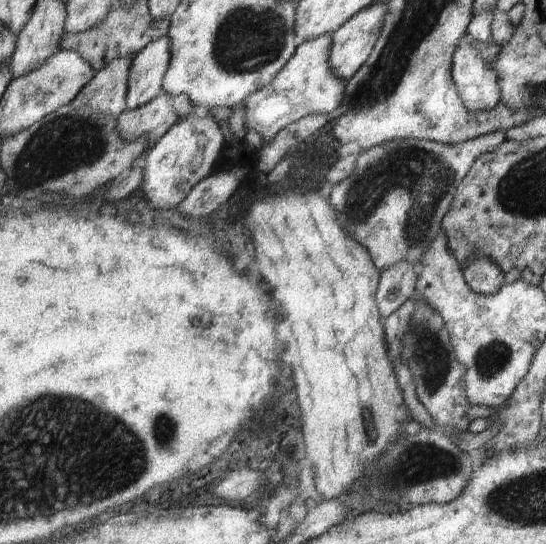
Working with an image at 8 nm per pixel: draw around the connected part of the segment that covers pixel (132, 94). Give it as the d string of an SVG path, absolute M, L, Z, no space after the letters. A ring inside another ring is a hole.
M169 36L150 43L140 51L131 63L127 83L126 109L139 109L163 92L163 79L171 63L171 39Z

